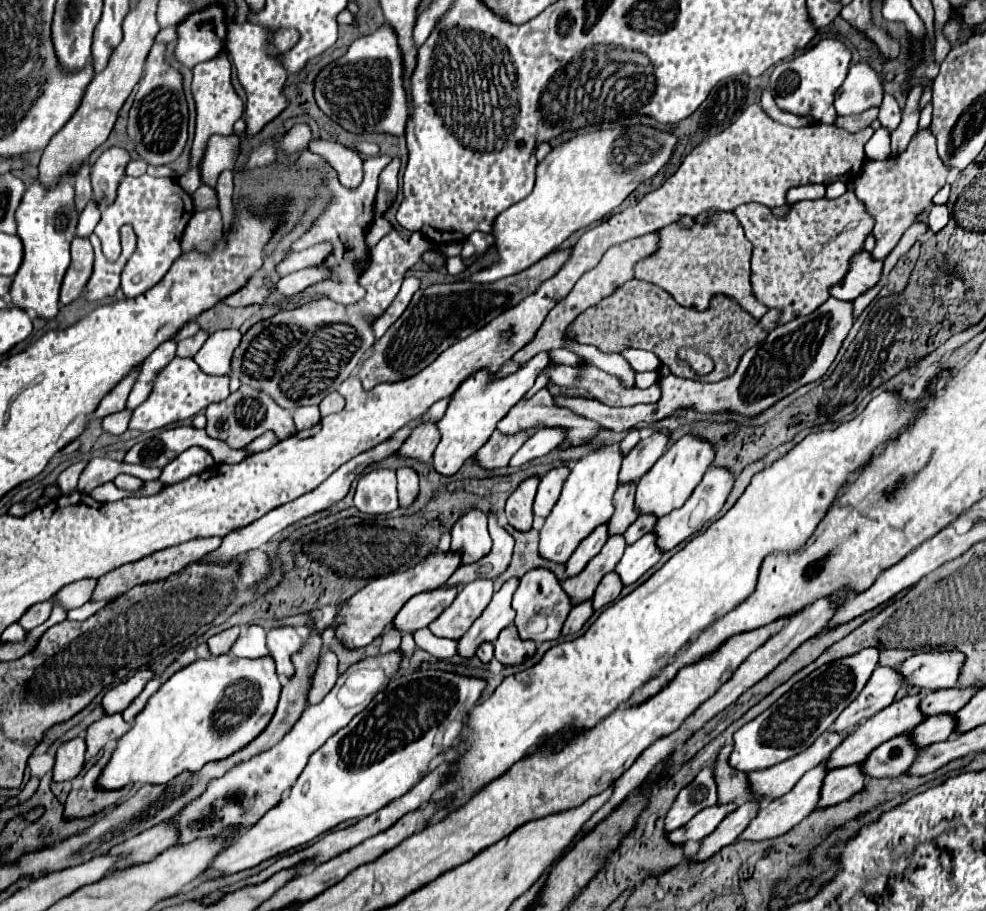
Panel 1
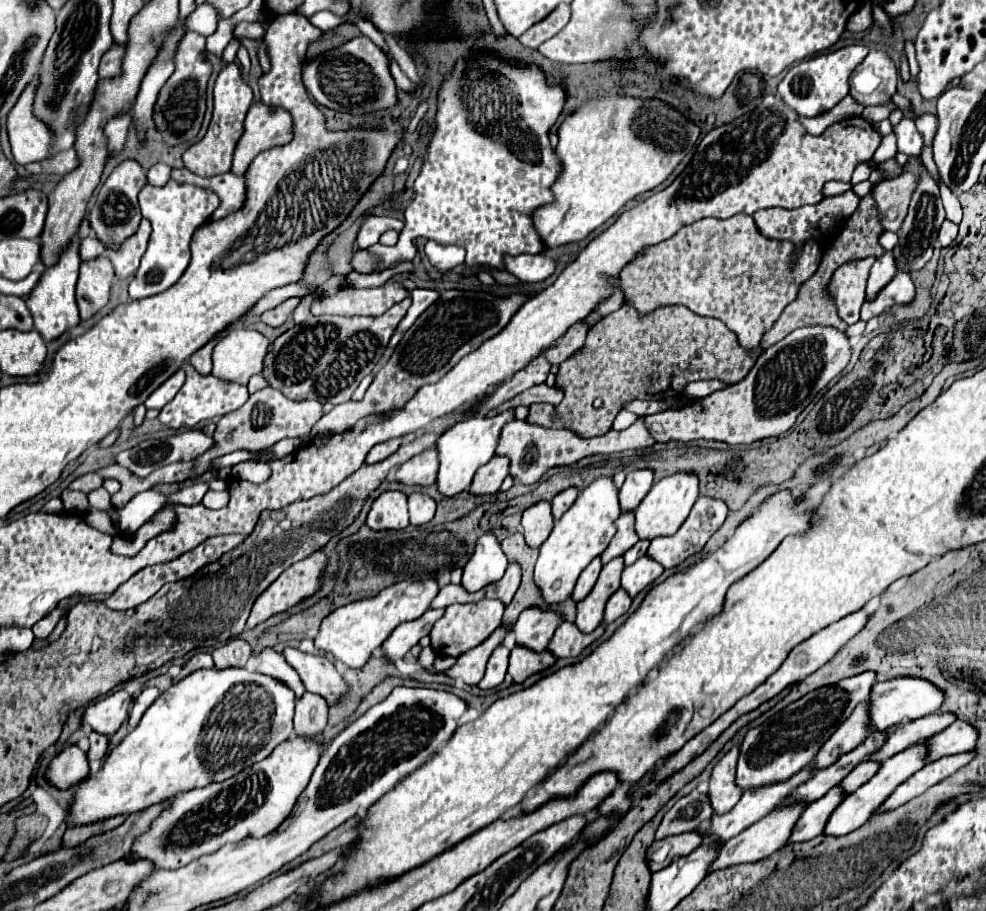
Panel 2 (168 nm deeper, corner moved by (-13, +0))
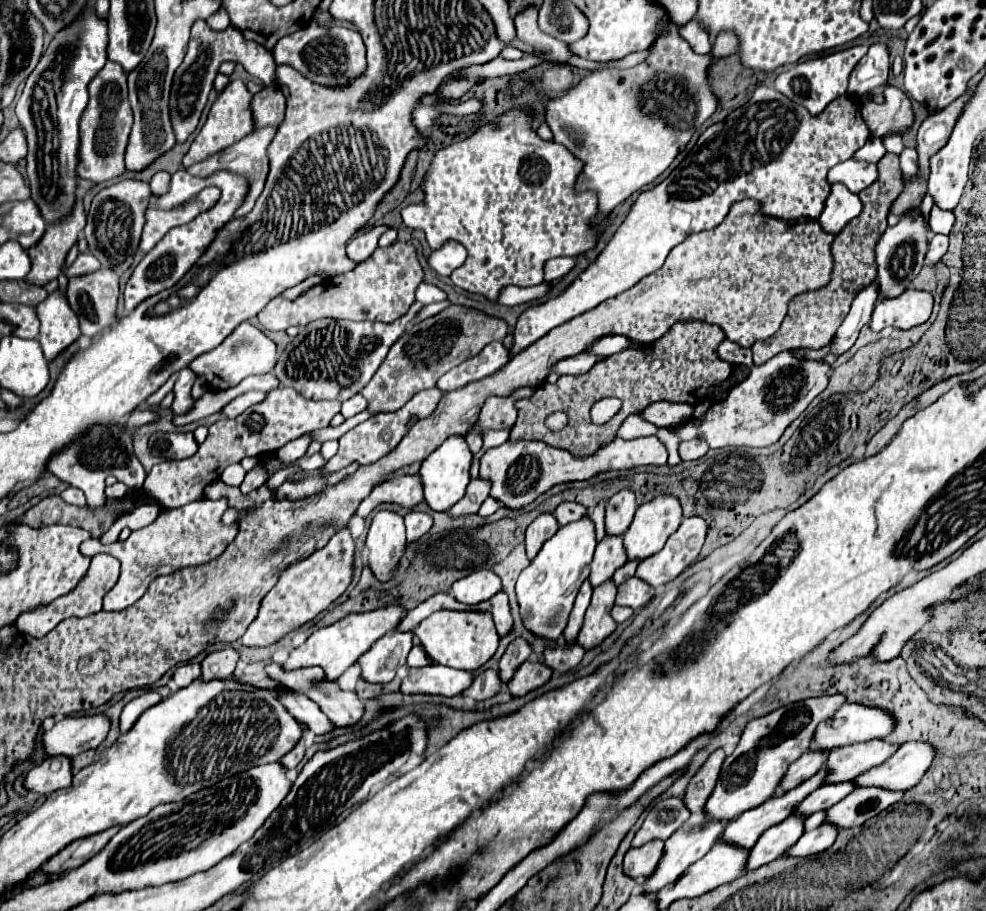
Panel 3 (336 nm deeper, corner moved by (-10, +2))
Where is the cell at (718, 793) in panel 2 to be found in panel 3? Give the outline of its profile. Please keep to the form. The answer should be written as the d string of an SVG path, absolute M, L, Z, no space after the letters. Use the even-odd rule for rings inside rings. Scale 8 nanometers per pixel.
M716 749L708 757L708 761L700 767L700 771L692 777L692 781L690 781L688 789L686 789L686 797L684 797L684 803L692 813L690 815L692 823L700 823L702 817L706 815L704 805L706 805L706 799L710 797L710 791L714 791L714 783L718 781L724 759L726 759L724 751Z

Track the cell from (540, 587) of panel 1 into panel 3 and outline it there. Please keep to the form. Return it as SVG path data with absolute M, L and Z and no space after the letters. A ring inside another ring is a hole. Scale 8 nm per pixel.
M516 637L504 651L498 667L500 667L500 677L504 683L508 683L508 679L512 677L512 673L516 671L516 667L520 663L524 663L528 657L532 655L532 645L524 639L524 637Z

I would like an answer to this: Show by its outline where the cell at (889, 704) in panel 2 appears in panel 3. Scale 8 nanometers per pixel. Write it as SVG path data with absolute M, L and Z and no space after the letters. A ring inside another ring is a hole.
M844 703L836 715L818 725L812 747L834 749L842 745L862 743L886 737L894 731L896 719L882 707L866 707L862 703Z

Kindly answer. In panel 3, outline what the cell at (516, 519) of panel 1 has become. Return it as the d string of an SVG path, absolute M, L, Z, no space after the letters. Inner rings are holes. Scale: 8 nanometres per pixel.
M540 513L532 523L530 527L526 529L526 553L528 553L528 559L534 559L536 553L540 551L542 543L546 539L550 539L554 533L558 531L558 521L554 519L552 513Z

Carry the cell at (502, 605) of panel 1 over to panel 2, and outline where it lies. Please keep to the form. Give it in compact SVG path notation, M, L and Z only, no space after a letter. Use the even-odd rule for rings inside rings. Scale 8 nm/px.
M499 627L497 631L493 631L493 637L489 637L489 641L483 641L481 645L477 645L477 649L471 649L469 653L465 653L465 657L459 657L457 663L449 671L445 671L445 675L451 679L463 679L463 683L467 685L477 685L483 679L489 655L495 647L501 645L505 635L507 629Z

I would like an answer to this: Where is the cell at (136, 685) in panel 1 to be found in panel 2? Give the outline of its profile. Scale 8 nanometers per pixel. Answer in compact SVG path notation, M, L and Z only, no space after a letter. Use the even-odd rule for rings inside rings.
M121 689L109 695L107 699L89 705L83 713L81 727L89 725L99 735L113 735L121 727L121 723L129 717L129 705L131 695Z

